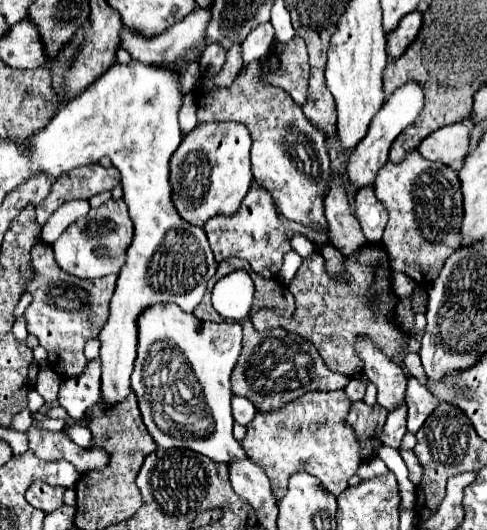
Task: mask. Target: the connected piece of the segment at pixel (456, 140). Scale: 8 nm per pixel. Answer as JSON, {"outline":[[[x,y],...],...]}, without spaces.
{"outline":[[[466,123],[446,125],[432,135],[428,135],[420,145],[418,153],[428,161],[440,161],[444,165],[452,165],[454,161],[462,161],[470,151],[470,129]]]}

